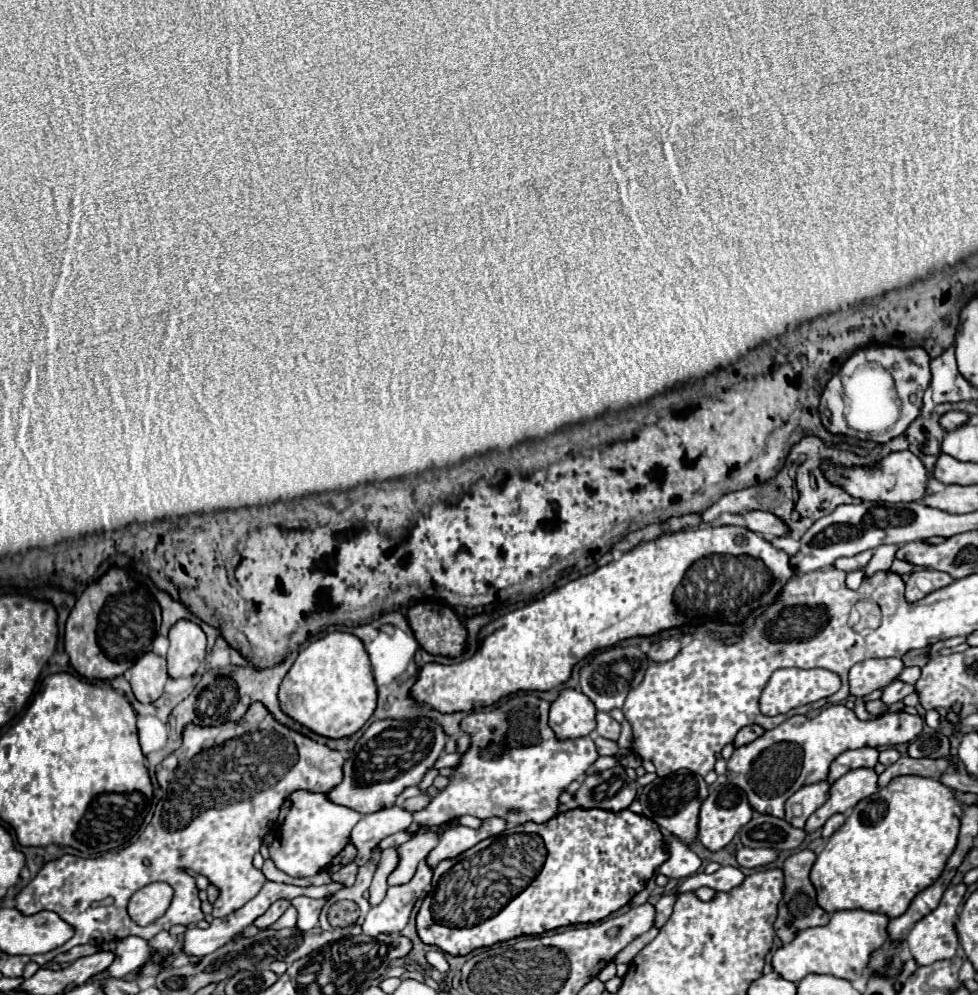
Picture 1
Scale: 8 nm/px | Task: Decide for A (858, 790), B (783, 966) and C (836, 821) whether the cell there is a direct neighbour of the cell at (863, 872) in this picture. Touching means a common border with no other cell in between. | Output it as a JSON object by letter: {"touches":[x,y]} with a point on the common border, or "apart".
{"A":{"touches":[863,799]},"B":{"touches":[863,910]},"C":{"touches":[839,827]}}

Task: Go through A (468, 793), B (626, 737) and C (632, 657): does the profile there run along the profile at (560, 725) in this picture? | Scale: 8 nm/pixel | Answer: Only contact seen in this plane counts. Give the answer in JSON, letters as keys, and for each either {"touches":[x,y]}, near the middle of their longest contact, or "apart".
{"A":{"touches":[555,735]},"B":"apart","C":{"touches":[589,699]}}

